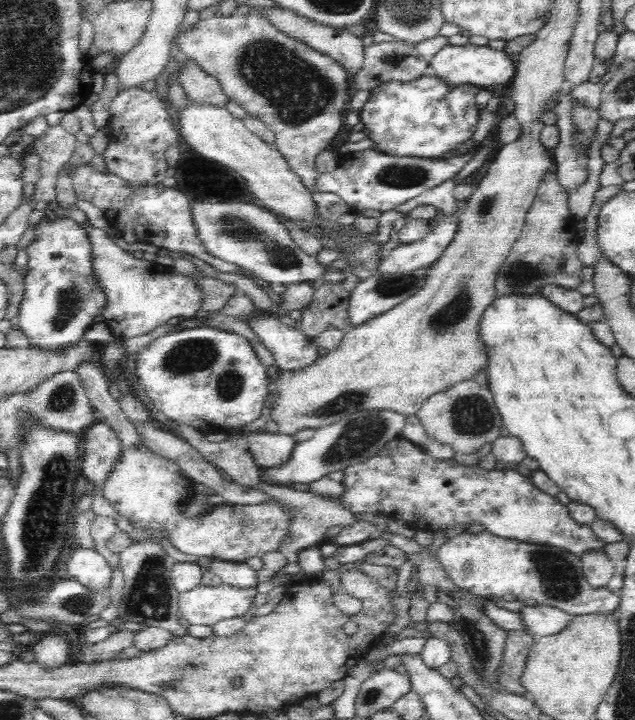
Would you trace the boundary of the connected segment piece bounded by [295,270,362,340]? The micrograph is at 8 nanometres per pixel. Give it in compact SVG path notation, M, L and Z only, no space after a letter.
M349 270L342 284L325 282L314 289L312 301L301 311L302 320L295 328L308 337L308 340L314 340L328 328L336 328L342 333L352 330L354 325L348 317L349 298L361 280L362 273Z

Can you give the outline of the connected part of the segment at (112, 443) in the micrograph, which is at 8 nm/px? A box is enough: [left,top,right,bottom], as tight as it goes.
[81,421,122,491]

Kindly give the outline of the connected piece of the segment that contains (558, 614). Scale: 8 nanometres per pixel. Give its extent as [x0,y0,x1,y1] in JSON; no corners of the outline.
[518,604,572,639]

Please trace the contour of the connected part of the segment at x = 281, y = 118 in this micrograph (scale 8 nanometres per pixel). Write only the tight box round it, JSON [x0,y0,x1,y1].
[171,10,352,194]

